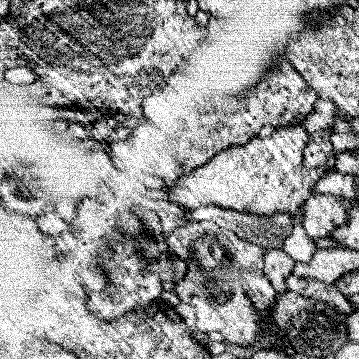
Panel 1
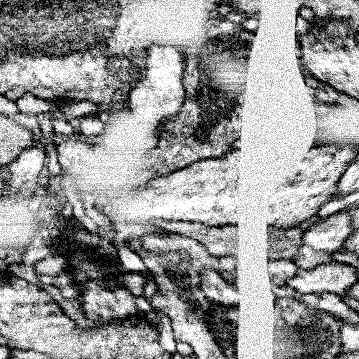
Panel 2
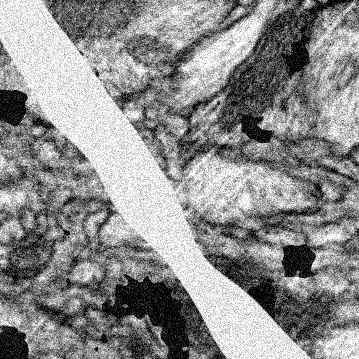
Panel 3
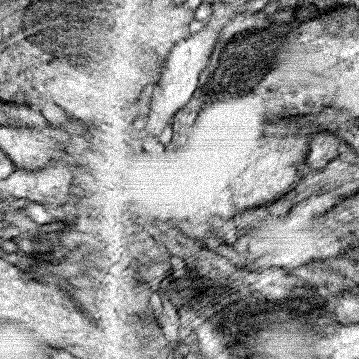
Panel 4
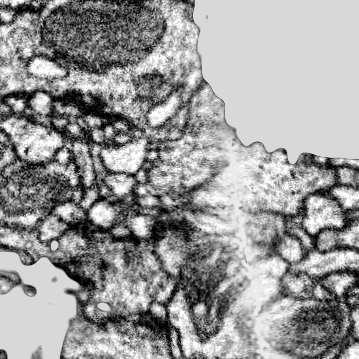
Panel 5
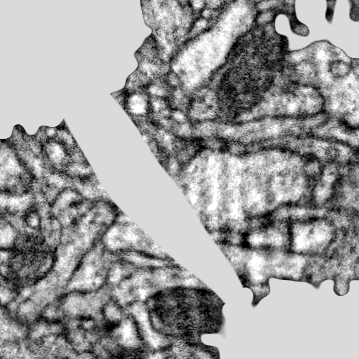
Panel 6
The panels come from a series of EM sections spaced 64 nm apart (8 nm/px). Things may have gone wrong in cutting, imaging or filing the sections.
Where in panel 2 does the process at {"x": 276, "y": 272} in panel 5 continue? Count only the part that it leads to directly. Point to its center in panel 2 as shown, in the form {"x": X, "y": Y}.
{"x": 277, "y": 272}

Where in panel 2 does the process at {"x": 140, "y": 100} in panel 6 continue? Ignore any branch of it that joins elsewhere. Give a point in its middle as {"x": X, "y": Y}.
{"x": 93, "y": 127}

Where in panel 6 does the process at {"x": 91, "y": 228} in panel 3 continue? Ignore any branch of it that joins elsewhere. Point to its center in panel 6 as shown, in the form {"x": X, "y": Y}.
{"x": 90, "y": 276}

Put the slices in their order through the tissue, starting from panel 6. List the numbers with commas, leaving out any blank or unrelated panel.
6, 3, 4, 2, 1, 5

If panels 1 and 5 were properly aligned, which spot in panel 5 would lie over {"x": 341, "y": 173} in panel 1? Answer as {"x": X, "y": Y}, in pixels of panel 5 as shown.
{"x": 335, "y": 181}

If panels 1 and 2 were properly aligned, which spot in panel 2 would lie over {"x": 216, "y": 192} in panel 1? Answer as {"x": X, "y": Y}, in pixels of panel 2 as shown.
{"x": 182, "y": 202}

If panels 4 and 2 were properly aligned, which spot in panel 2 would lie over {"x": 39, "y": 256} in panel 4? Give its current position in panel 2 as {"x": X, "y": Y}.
{"x": 13, "y": 260}

